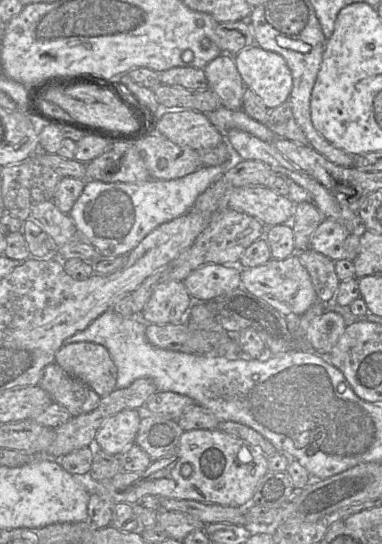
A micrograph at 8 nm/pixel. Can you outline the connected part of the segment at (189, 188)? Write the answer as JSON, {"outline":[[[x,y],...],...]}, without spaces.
{"outline":[[[230,148],[230,159],[224,165],[201,166],[195,172],[181,178],[150,179],[143,183],[86,180],[69,216],[79,236],[97,249],[100,258],[126,256],[156,227],[189,212],[197,197],[239,162],[237,152]]]}

